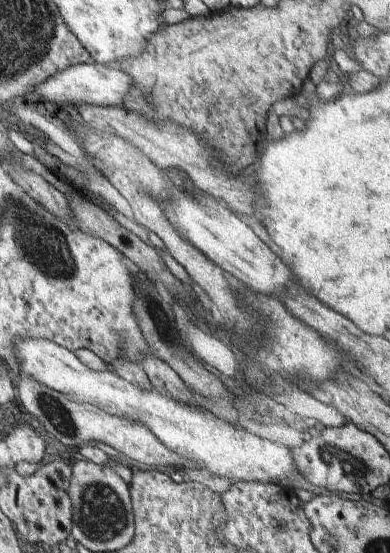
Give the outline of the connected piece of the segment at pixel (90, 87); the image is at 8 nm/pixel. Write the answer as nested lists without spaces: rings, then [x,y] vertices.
[[[90,62],[89,64],[76,64],[67,67],[56,75],[47,79],[37,88],[37,93],[48,101],[53,101],[59,105],[79,105],[81,103],[102,105],[102,106],[122,106],[125,97],[129,97],[129,91],[133,87],[133,81],[120,67]]]

